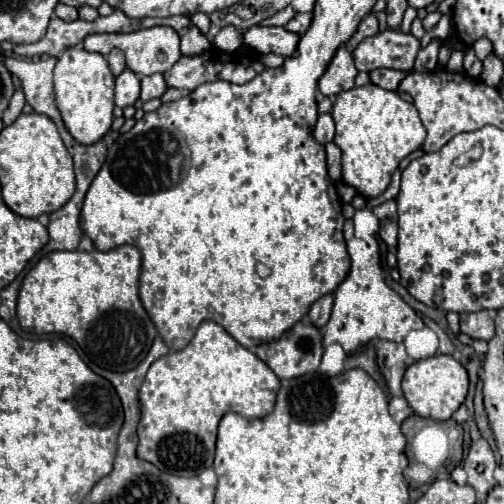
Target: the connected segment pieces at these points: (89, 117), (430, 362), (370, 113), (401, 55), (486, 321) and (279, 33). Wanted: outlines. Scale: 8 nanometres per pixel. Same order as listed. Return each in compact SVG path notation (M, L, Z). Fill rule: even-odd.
M72 46L58 56L54 68L54 92L62 120L72 138L84 146L96 144L112 128L114 120L114 74L102 54Z
M436 354L432 358L418 360L408 368L402 380L402 390L410 408L418 416L432 418L432 420L448 420L464 404L468 394L468 384L470 384L468 372L454 356Z
M376 84L340 92L330 114L336 122L334 144L342 150L342 178L364 198L380 196L388 188L400 160L418 150L426 138L426 128L414 104Z
M384 30L368 40L362 40L352 52L356 68L360 72L372 72L376 68L412 70L420 40L400 30Z
M488 310L464 314L460 320L460 332L468 334L474 340L492 340L494 336L494 320L490 318Z
M252 26L242 32L244 44L258 54L280 54L280 56L292 56L296 52L298 38L296 34L288 32L286 28L268 28L268 26Z

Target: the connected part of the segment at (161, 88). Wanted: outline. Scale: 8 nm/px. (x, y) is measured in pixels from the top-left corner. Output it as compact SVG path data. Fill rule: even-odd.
M152 74L152 76L144 76L142 78L142 94L140 100L152 100L152 98L160 98L166 92L168 84L164 80L164 74Z

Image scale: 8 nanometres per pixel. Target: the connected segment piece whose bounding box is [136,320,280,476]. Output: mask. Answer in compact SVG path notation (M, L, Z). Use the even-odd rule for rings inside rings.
M202 322L184 350L166 354L158 358L142 386L140 386L140 406L142 418L138 424L138 452L136 456L154 464L158 470L174 476L198 476L202 470L210 468L216 450L216 430L218 422L226 412L236 412L244 418L264 418L274 410L276 392L280 380L276 374L250 350L240 346L220 324Z

